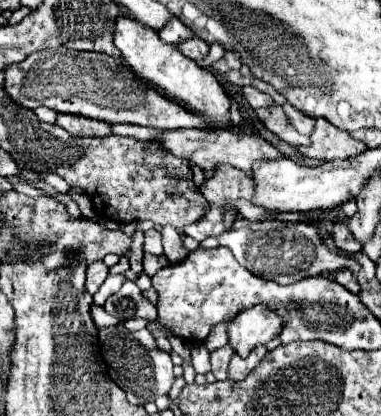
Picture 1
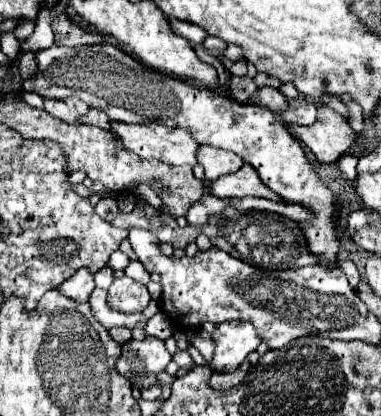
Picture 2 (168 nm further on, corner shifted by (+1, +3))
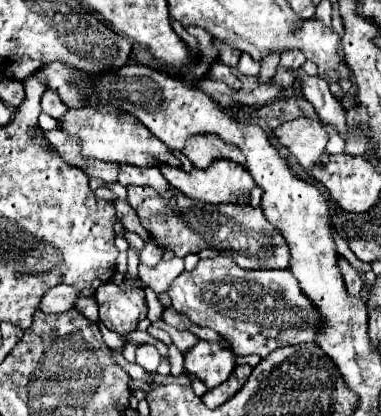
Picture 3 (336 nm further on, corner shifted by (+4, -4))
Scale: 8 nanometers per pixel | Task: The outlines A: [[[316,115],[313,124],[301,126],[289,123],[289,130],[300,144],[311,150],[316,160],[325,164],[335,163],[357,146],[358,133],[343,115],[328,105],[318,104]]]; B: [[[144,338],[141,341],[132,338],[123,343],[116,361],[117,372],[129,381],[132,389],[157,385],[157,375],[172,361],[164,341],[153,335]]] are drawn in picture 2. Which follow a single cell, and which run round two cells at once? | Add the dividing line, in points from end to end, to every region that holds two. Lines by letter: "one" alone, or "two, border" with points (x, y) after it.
A: one
B: one

